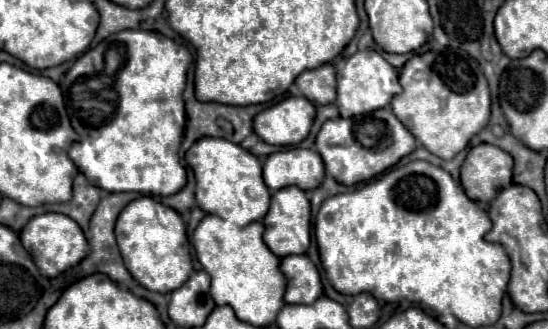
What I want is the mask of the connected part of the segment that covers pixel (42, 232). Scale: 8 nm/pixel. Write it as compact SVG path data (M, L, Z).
M47 212L47 214L35 216L33 220L29 220L29 224L21 230L21 242L23 242L25 250L33 256L41 274L47 276L47 278L55 278L61 272L73 268L89 252L85 234L79 228L79 224L75 220L71 220L69 216L57 214L57 212Z

